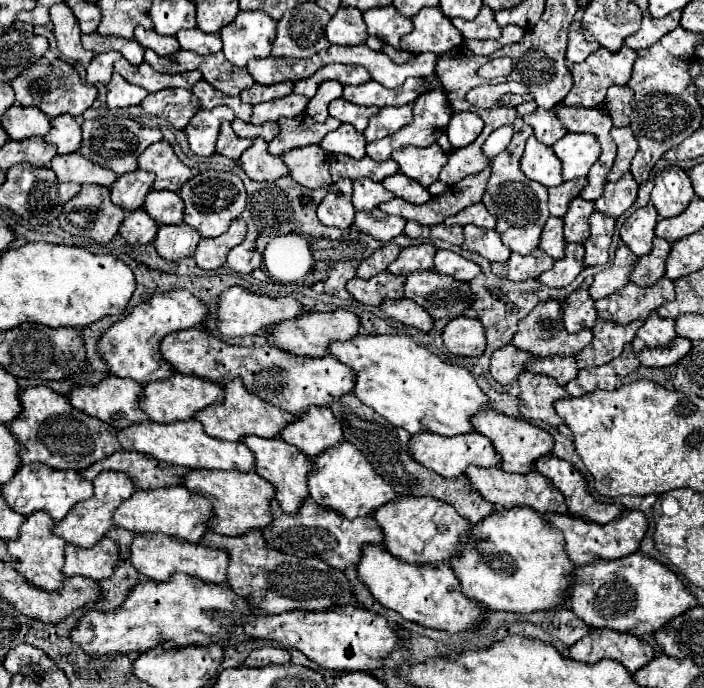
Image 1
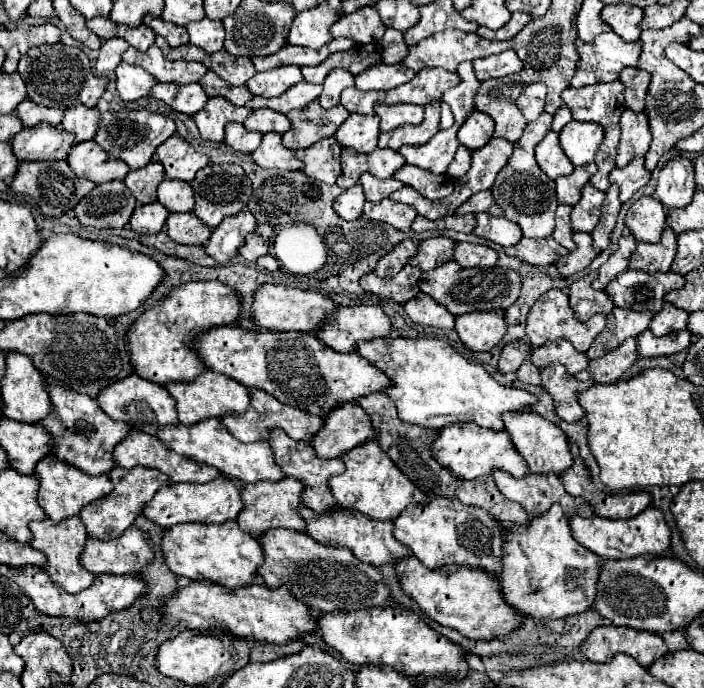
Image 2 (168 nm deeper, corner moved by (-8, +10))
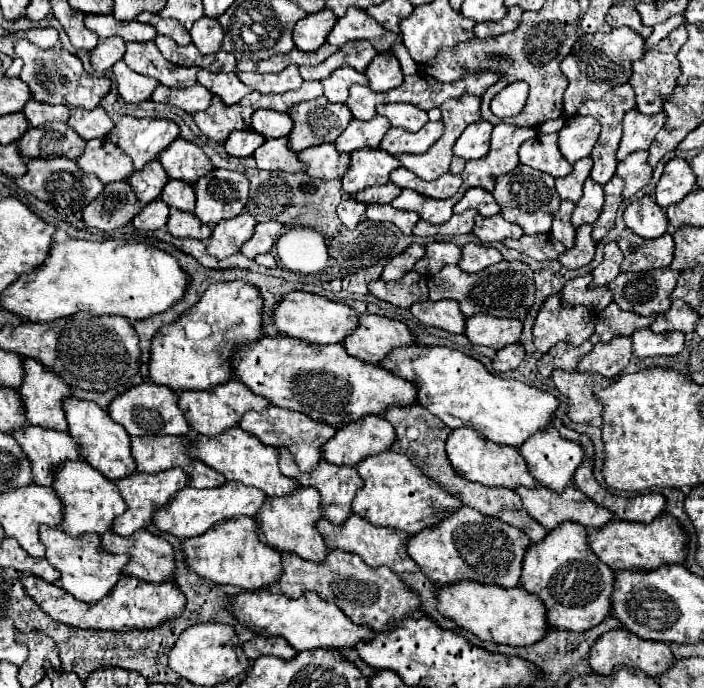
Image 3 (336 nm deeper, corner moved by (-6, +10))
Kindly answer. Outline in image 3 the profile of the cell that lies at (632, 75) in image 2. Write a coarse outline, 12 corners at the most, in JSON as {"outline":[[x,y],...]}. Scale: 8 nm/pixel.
{"outline":[[682,24],[634,62],[630,86],[642,114],[662,112],[688,38]]}

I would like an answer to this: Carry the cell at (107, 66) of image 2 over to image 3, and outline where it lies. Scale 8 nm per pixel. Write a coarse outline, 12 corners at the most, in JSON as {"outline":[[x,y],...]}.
{"outline":[[104,38],[92,50],[96,72],[110,70],[126,52],[122,38]]}

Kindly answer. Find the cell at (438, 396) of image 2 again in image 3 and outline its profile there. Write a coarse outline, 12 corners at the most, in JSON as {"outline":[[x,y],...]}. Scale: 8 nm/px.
{"outline":[[404,346],[380,366],[418,386],[452,430],[520,446],[556,396],[490,374],[446,346]]}

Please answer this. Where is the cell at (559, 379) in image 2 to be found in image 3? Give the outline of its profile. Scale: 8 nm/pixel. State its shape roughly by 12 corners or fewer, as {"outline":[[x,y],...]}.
{"outline":[[554,370],[574,422],[600,422],[594,390],[611,379],[594,372]]}

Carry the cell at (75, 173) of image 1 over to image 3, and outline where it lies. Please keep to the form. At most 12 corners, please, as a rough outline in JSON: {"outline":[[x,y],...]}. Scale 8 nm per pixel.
{"outline":[[108,138],[90,140],[78,166],[102,184],[128,180],[132,160]]}

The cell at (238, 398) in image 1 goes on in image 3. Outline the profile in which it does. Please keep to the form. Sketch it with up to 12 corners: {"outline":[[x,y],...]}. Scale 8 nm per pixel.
{"outline":[[270,406],[248,412],[240,428],[276,448],[298,446],[304,472],[322,460],[334,426]]}

